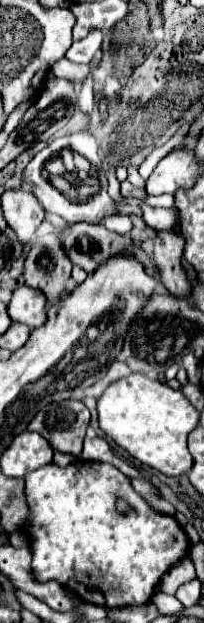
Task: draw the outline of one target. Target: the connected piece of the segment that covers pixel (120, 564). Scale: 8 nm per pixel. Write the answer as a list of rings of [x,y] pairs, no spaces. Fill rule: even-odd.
[[[76,461],[68,467],[56,467],[54,463],[40,467],[26,477],[26,499],[30,505],[30,519],[24,531],[30,537],[32,547],[32,573],[38,581],[56,579],[62,587],[76,593],[82,601],[100,607],[126,607],[150,601],[154,585],[162,575],[178,563],[188,549],[184,529],[174,517],[154,513],[148,503],[134,491],[130,477],[120,473],[114,465]],[[122,497],[134,511],[124,515],[116,511],[116,499]]]

